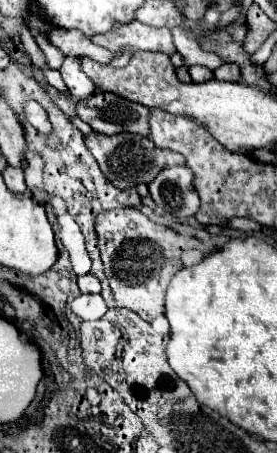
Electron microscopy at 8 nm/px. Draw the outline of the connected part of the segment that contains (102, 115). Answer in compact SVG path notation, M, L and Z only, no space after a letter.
M98 91L90 99L76 103L78 117L88 123L94 131L114 135L114 133L138 133L148 135L148 107L118 97L114 93Z

